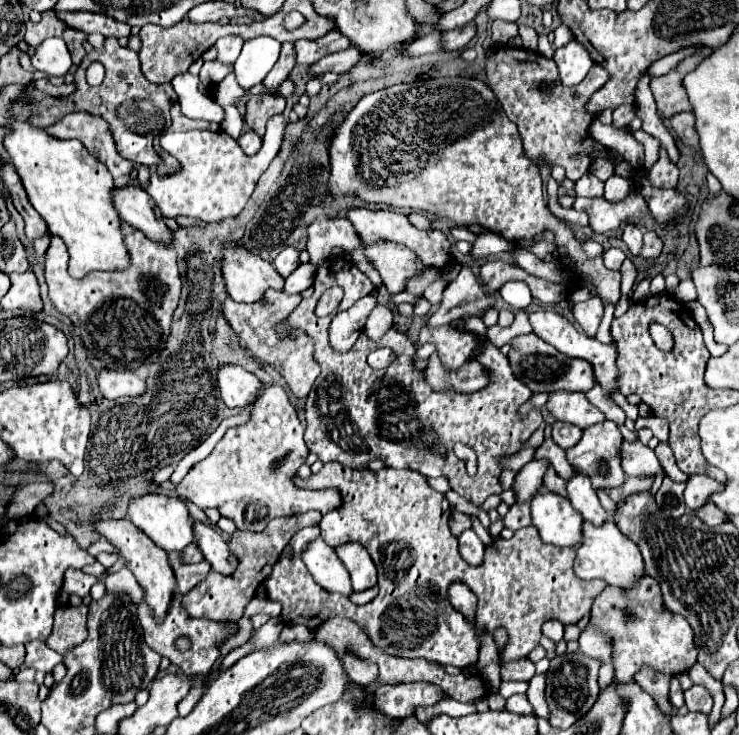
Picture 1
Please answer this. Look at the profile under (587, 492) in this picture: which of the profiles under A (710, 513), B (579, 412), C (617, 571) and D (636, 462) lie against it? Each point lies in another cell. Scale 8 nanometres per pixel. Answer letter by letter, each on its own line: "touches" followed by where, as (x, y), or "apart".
A: apart
B: apart
C: touches (596, 524)
D: apart

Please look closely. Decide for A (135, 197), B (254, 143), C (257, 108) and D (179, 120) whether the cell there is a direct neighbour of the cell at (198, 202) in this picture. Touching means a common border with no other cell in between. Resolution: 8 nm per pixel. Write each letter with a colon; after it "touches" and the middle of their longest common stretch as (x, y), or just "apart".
A: touches (155, 201)
B: touches (245, 152)
C: touches (267, 122)
D: touches (192, 129)

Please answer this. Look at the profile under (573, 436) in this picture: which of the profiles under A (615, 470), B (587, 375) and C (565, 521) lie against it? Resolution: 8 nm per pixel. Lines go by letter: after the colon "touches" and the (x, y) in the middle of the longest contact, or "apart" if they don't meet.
A: touches (577, 441)
B: apart
C: apart

